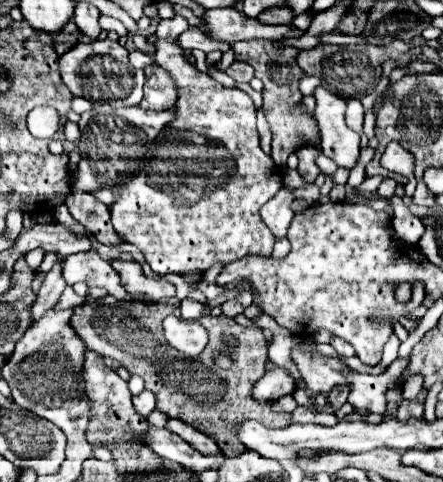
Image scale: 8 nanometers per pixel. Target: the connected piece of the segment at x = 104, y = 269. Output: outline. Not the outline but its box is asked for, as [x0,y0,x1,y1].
[64,250,140,300]

